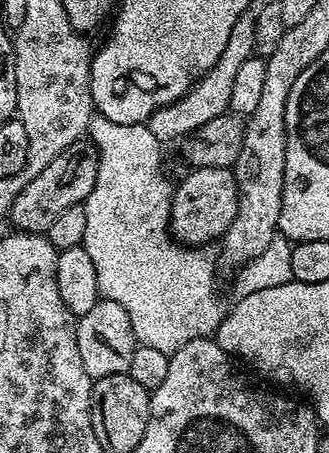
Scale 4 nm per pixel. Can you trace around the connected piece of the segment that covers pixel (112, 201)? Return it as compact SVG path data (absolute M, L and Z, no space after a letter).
M95 119L88 129L89 139L96 149L98 157L98 173L96 174L94 188L84 201L86 209L86 221L84 222L84 238L81 247L88 250L88 258L92 258L92 266L96 266L96 278L98 279L99 293L105 299L112 302L120 302L124 310L128 310L128 322L132 322L134 339L139 345L147 344L156 350L173 354L180 346L184 346L190 340L210 338L217 333L220 323L220 311L218 312L218 296L214 293L214 264L210 261L209 251L198 246L183 246L174 239L168 231L170 227L170 202L172 199L171 189L162 185L162 148L163 141L152 134L152 130L146 124L116 124L111 120Z

